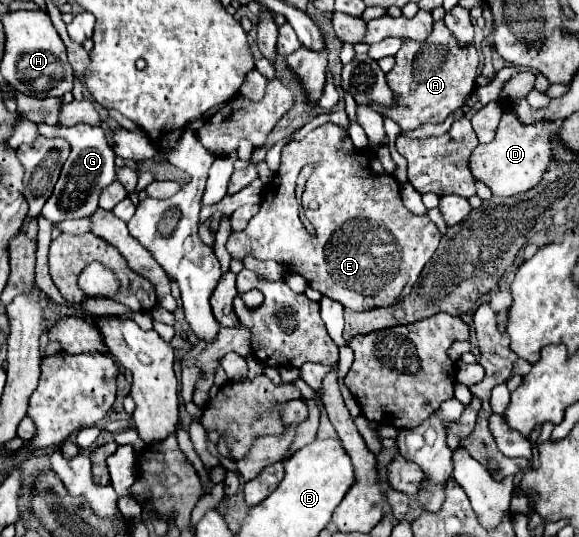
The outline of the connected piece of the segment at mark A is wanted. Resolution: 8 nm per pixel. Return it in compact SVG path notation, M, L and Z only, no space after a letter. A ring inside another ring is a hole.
M435 22L431 36L423 44L405 40L395 60L395 68L387 72L387 84L393 88L393 96L397 96L397 106L377 108L377 112L393 118L405 132L413 132L421 124L441 124L453 110L465 104L465 96L475 88L477 50L473 46L459 48L443 22Z

